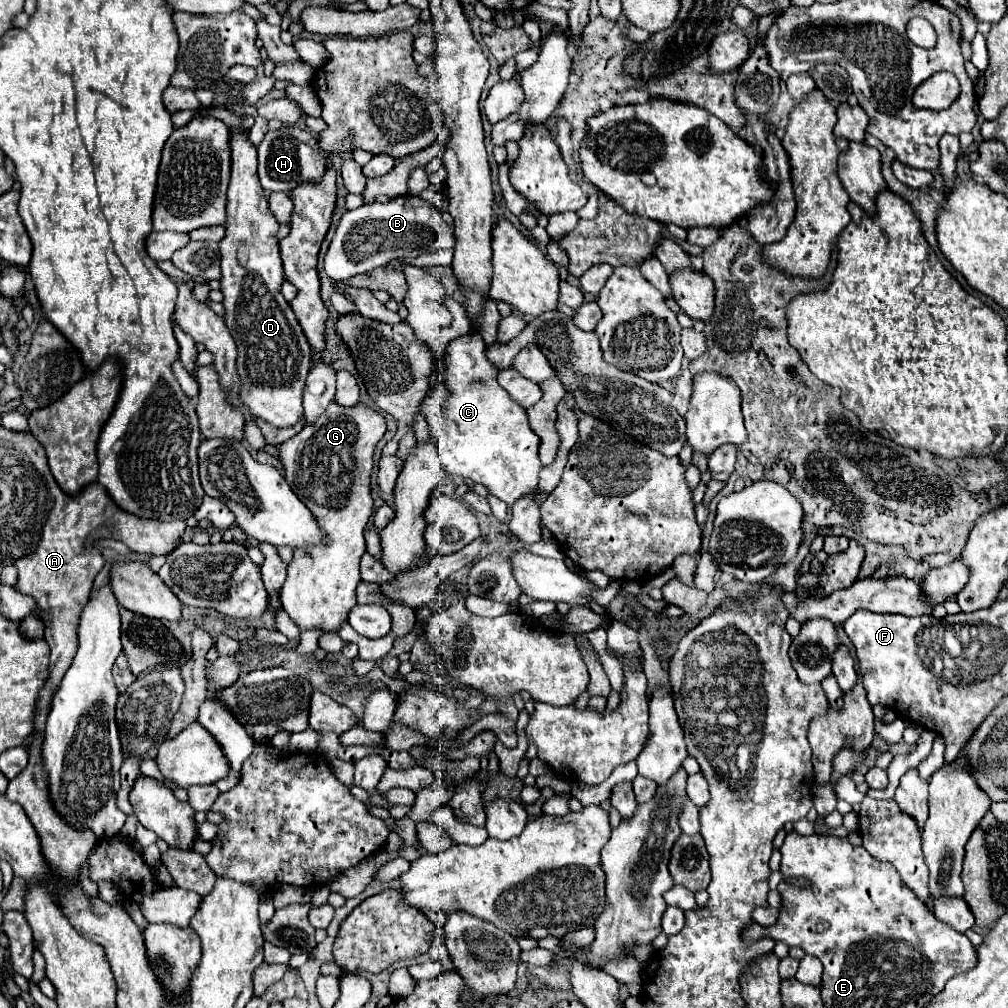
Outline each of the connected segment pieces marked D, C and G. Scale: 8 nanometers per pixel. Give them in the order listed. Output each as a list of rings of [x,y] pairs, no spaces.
[[[242,125],[230,129],[230,157],[232,175],[226,193],[226,235],[220,241],[220,291],[226,309],[224,321],[238,349],[240,401],[254,419],[262,419],[274,427],[292,427],[304,413],[302,387],[314,353],[306,343],[294,311],[280,293],[280,285],[284,283],[276,237],[280,225],[274,221],[266,191],[256,175],[256,147],[248,137],[248,129]]]
[[[464,335],[446,347],[446,385],[450,399],[444,413],[432,413],[432,399],[424,403],[422,413],[430,423],[430,433],[438,441],[440,459],[446,473],[486,485],[490,493],[512,505],[530,493],[538,483],[542,469],[538,459],[538,437],[530,431],[526,411],[498,385],[498,369],[484,355],[480,335]]]
[[[336,401],[318,417],[316,423],[304,427],[298,435],[278,445],[278,461],[284,469],[284,477],[294,491],[294,495],[312,511],[318,529],[324,535],[324,543],[312,549],[294,549],[294,557],[288,565],[288,577],[280,591],[280,601],[292,621],[304,629],[322,627],[324,631],[338,631],[346,621],[350,607],[356,605],[356,585],[360,583],[360,559],[366,553],[364,529],[372,515],[372,497],[370,497],[370,473],[372,473],[372,455],[376,443],[386,433],[386,421],[380,413],[370,409],[364,403],[354,407],[342,407]]]

